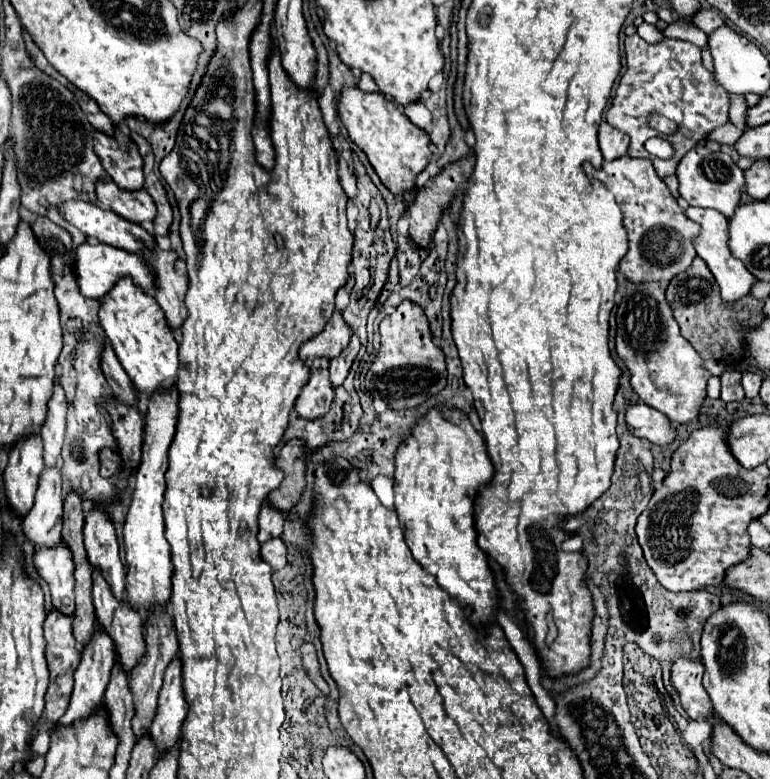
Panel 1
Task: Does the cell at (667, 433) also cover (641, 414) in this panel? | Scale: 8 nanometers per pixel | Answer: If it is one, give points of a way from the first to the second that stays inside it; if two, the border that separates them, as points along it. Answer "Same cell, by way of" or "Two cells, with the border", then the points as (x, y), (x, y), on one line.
Same cell, by way of (646, 422)

